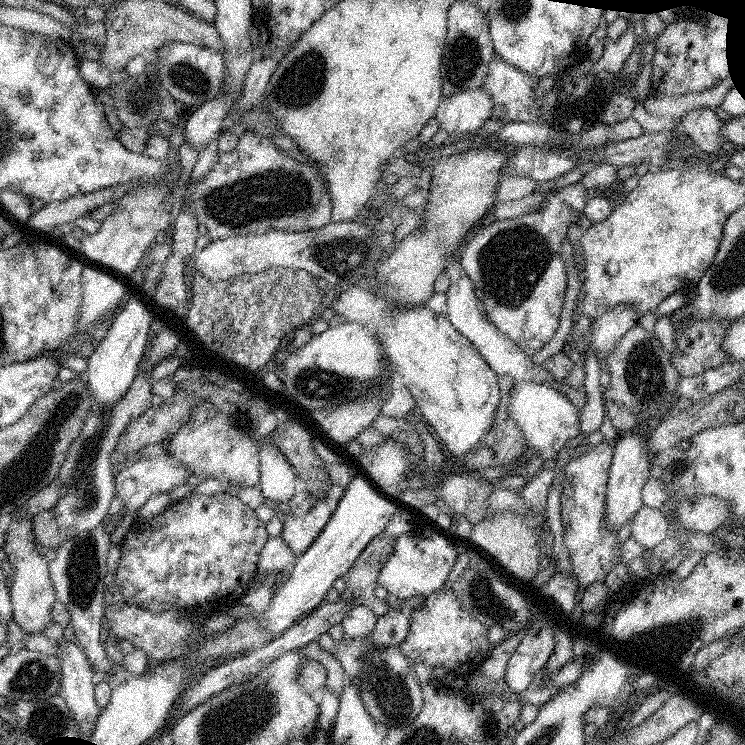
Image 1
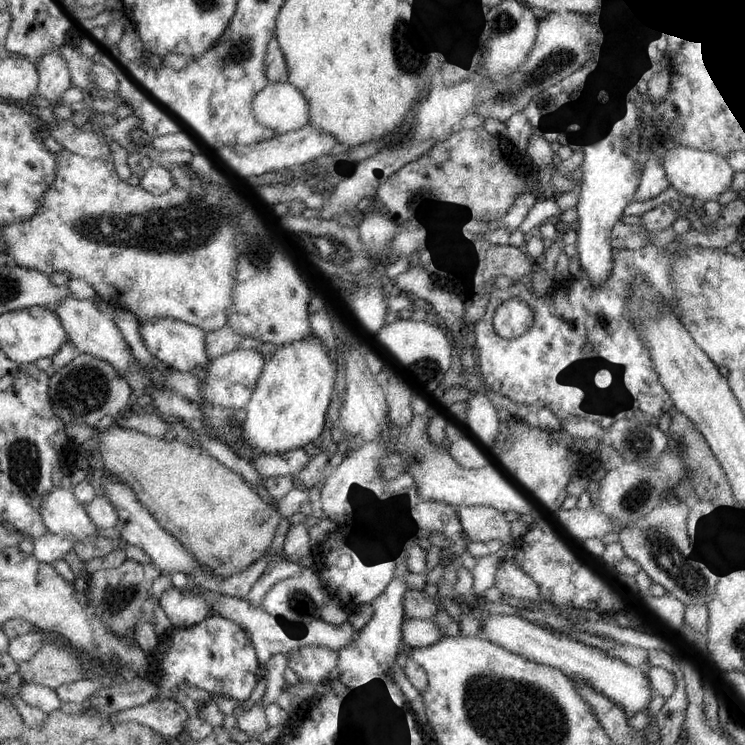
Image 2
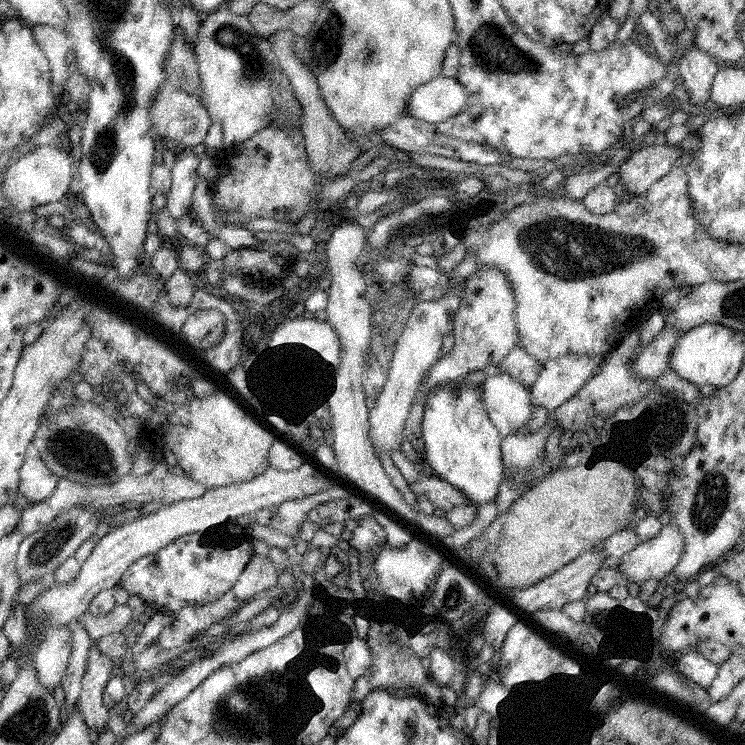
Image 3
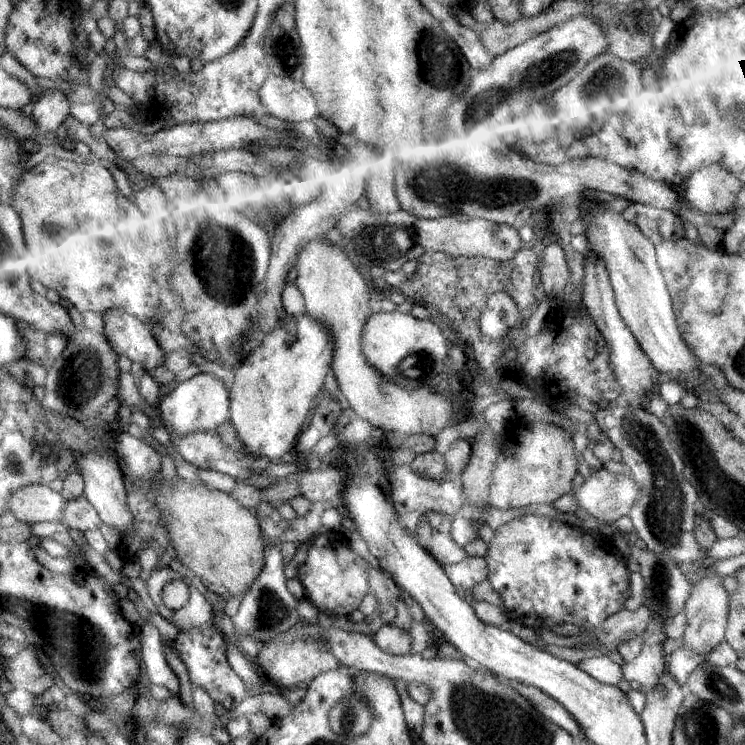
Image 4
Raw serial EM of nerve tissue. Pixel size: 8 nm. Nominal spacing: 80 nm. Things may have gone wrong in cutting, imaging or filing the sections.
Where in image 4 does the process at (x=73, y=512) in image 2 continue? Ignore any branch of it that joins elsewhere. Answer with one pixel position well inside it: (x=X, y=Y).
(x=33, y=503)

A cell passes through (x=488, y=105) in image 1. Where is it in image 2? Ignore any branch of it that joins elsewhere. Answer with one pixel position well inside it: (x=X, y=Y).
(x=278, y=106)

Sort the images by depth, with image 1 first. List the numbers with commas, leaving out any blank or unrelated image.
1, 4, 2, 3

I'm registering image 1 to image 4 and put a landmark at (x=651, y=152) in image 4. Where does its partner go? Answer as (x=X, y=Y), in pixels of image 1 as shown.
(x=75, y=167)

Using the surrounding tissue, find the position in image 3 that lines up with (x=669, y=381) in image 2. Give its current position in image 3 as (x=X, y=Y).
(x=85, y=344)

